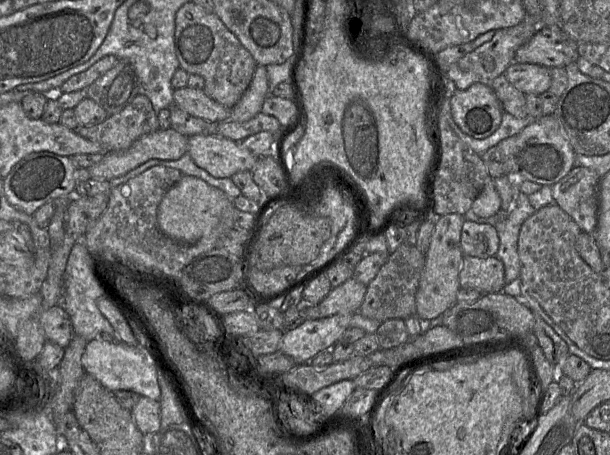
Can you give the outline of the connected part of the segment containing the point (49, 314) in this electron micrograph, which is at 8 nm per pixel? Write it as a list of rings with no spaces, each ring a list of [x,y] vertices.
[[[55,305],[43,311],[39,317],[39,323],[47,341],[52,341],[64,349],[69,345],[73,337],[73,327],[61,305]]]

